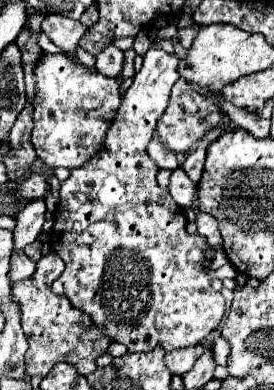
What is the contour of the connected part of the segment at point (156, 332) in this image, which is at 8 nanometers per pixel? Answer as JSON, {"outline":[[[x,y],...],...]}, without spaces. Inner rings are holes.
{"outline":[[[150,46],[150,50],[144,56],[144,66],[142,70],[134,76],[132,86],[124,92],[122,96],[122,104],[116,112],[116,118],[112,120],[112,126],[106,134],[106,142],[104,142],[104,152],[98,152],[90,158],[90,162],[86,162],[82,168],[72,170],[72,174],[68,176],[68,180],[62,182],[60,188],[60,202],[58,208],[54,212],[54,228],[52,228],[52,250],[66,262],[66,270],[62,272],[62,276],[52,284],[52,292],[54,294],[64,294],[76,308],[84,310],[86,314],[92,316],[96,326],[106,326],[102,328],[102,332],[106,332],[106,336],[110,336],[112,340],[124,344],[128,348],[128,352],[150,352],[154,350],[154,346],[162,346],[166,352],[176,350],[176,348],[186,348],[186,346],[196,346],[200,344],[212,330],[216,330],[222,322],[222,316],[226,312],[226,300],[220,292],[214,292],[212,288],[212,278],[226,279],[235,278],[238,271],[231,264],[228,263],[217,270],[210,270],[204,272],[204,260],[206,260],[206,250],[210,250],[210,244],[206,244],[206,240],[202,240],[202,236],[190,236],[186,232],[186,216],[184,212],[178,208],[178,204],[174,204],[172,196],[168,192],[164,192],[158,184],[156,184],[156,174],[158,174],[158,166],[154,164],[154,160],[148,156],[146,146],[150,144],[152,136],[154,136],[154,128],[158,122],[158,116],[162,116],[162,112],[166,110],[168,104],[168,96],[170,96],[170,88],[174,86],[174,80],[178,80],[178,64],[180,58],[176,56],[176,52],[166,52],[160,46]]]}

